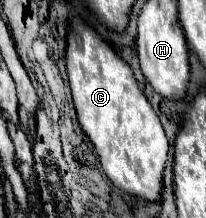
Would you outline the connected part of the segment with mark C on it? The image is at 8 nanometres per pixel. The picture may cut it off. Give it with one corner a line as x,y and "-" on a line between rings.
76,18
68,28
68,46
66,46
66,68
68,68
68,82
72,88
72,100
78,114
78,122
84,134
94,144
102,170
112,180
112,184
128,194
134,194
144,200
158,200
162,190
162,170
168,158
168,138
164,134
162,122
154,112
152,104
144,96
134,78
134,72
128,62
124,62
118,52
82,18

